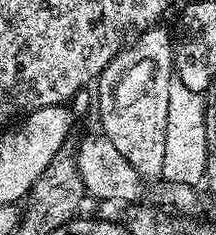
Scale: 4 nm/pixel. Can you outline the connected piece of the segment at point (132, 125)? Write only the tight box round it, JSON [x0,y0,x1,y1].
[95,26,174,178]

